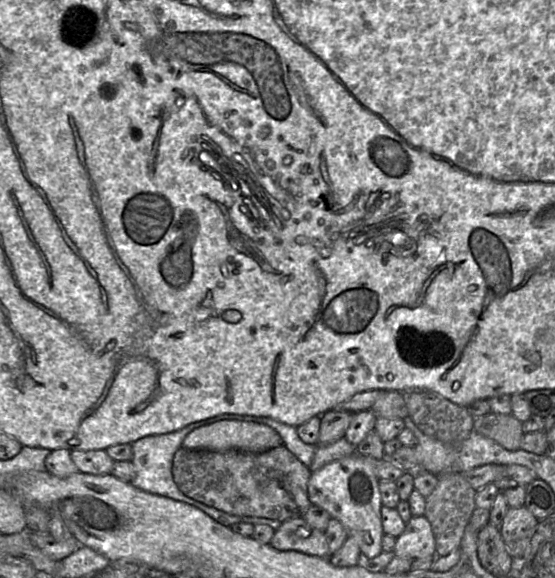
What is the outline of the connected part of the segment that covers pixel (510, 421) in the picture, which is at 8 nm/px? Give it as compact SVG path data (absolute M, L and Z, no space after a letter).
M495 414L475 417L473 431L492 439L509 451L520 449L524 432L522 422L512 414Z

